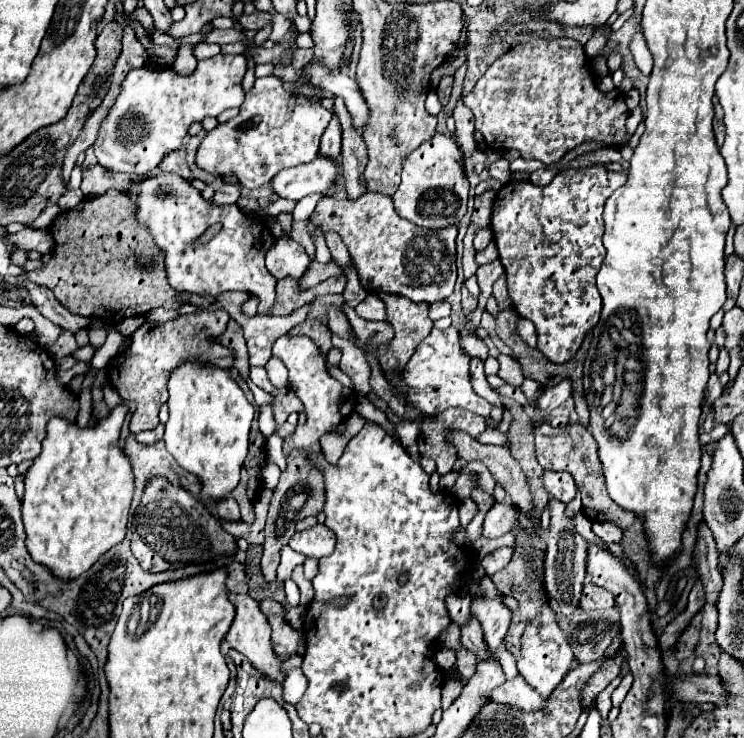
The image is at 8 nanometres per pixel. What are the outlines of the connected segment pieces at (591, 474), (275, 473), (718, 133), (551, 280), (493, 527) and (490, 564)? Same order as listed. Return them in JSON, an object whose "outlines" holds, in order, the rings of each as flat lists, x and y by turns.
{"outlines":[[[543,423,541,427,535,427,535,447,537,447,537,459,545,469,551,471,567,471,573,475,577,481,579,493,583,497,583,513,591,521,611,521,619,525,621,529,627,529,633,525,637,519,635,513,625,511,623,507,615,505,615,501,609,497,607,487,605,487,605,477,603,477,603,467,597,455,597,443,593,435,581,425,581,423,569,423,565,429,553,429,549,423]],[[267,461,267,463,265,463,265,467,263,467,263,481,265,481,265,487,273,489,273,487,279,483,279,477,281,477,279,467,277,467,275,463]],[[715,103,715,119,713,119,713,130,716,138,717,145,721,147,724,143,725,138,725,125,723,123,724,112,719,105]],[[595,163,595,165,589,165,589,167,581,167,581,169,565,169,561,173,557,173,553,177,553,181,545,187,539,187,539,185,533,185,531,181,509,181,507,185,503,185,497,193,497,199,493,203,493,215,491,215,491,231,493,231,493,237,495,237,495,243,497,243,497,249,499,249,499,259,505,267,505,273,507,273,507,289,509,289,509,297,513,301,513,307,515,311,533,321,535,327,537,327,537,337,539,337,539,345,537,349,553,363,565,363,569,361,581,347,585,335,599,323,599,315,601,315,601,295,599,295,599,289,595,285,595,275,605,259,605,247,601,243,601,235,603,235,603,205,605,201,609,199,609,195,621,187,623,183,627,181,627,173,617,173,617,171,609,171,605,167,605,163]],[[495,503,489,513,485,515,485,523,483,523,483,537,499,537,507,531,511,531,515,527,515,523,519,523,521,519,521,511,517,505,513,503]],[[501,547,501,549,495,549,495,551,487,553,481,559,481,565,487,571,487,575,493,575,493,573,501,571,503,567,507,567,511,557,513,557,513,547]]]}

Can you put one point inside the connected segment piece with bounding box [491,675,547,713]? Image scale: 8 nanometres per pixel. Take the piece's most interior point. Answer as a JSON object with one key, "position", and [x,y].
{"position":[515,692]}

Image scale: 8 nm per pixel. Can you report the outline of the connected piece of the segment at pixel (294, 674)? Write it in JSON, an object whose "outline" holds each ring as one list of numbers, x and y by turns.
{"outline":[[293,669,287,673,287,679,283,683,283,698,291,704,296,704,303,697,307,689,307,679,301,669]]}

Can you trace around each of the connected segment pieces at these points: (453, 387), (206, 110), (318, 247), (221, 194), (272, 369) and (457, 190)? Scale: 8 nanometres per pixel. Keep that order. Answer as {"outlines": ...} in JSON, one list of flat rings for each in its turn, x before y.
{"outlines":[[[449,327,445,331,433,329,415,349,411,361,403,371,403,379,409,385,407,401,419,407,423,415,433,417,449,407,463,407,477,415,487,415,493,411,493,405,473,391,469,375,469,357,461,347,461,333,455,327]],[[215,55,201,59,191,75,179,75,173,67,131,69,121,83,121,93,101,121,95,155,99,165,117,173,149,173,161,159,179,149,189,127,205,117,217,117,229,107,243,103,241,81,247,71,245,55]],[[317,227,313,231,313,241,315,241,315,257,313,261,319,261,319,263,327,263,331,259,331,253,329,253,329,247,325,243,325,237,323,237,323,231]],[[223,183,221,189,213,195,213,203,219,203,219,205,227,205,227,203,237,203,241,195,241,185,239,183]],[[273,357,273,359,265,365,265,369,267,369,269,381,271,381,275,387,285,387,285,383,287,383,287,367,285,367,279,359]],[[435,135,417,147,403,163,401,185,393,195,395,211,411,223,425,229,443,229,457,225,467,213,469,181,463,173,463,155,459,145,447,135]]]}

